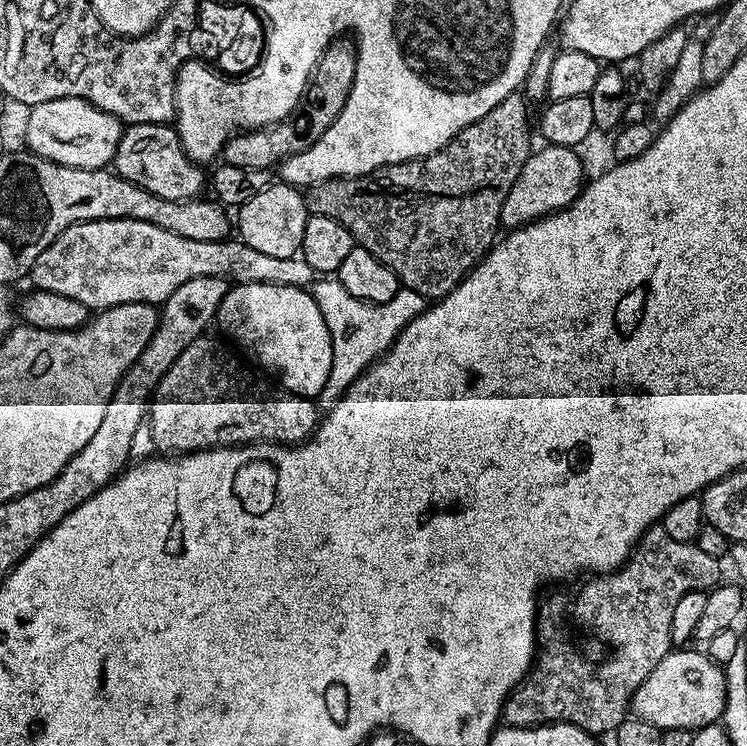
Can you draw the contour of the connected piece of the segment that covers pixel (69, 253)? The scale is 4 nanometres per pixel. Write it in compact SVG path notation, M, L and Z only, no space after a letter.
M87 220L70 226L58 234L55 242L42 250L42 254L38 254L30 280L36 288L66 294L66 298L74 298L74 302L82 302L90 310L103 310L130 302L160 306L170 298L170 294L174 294L174 290L178 290L178 286L190 282L190 278L207 276L223 276L225 280L237 284L262 282L270 286L295 288L308 288L314 280L312 267L299 254L290 258L273 258L270 254L254 250L254 246L246 246L238 238L194 242L194 238L182 238L178 234L170 234L170 230L162 230L162 226L137 220Z

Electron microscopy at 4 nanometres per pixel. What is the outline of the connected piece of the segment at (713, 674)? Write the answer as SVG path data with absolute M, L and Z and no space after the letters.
M673 650L666 654L666 658L662 658L662 662L658 662L658 666L654 666L654 670L650 670L650 678L646 678L646 682L642 682L642 686L638 686L638 690L632 695L631 711L646 722L654 722L654 726L658 726L662 730L665 728L695 730L705 728L707 724L717 723L723 717L725 706L726 678L723 667L703 651L679 652L679 650Z

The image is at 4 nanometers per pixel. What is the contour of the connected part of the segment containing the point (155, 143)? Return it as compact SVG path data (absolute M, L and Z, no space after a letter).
M171 123L127 125L120 133L111 167L117 176L142 186L142 190L150 190L150 194L158 194L158 198L194 200L206 188L205 169L186 154Z

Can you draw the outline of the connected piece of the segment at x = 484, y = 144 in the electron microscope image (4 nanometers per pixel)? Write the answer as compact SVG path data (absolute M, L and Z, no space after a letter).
M523 95L507 96L490 110L490 114L466 126L434 154L401 164L387 164L367 176L343 176L341 180L313 184L303 189L308 215L334 218L334 222L350 230L359 247L370 250L378 262L390 266L403 287L422 294L425 301L441 300L468 277L497 243L496 228L501 227L502 202L506 202L510 186L514 186L518 174L522 174L522 166L526 166L534 151L534 128L528 125L528 107L529 101Z

